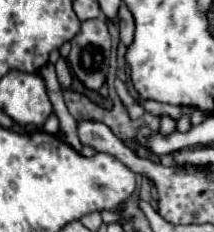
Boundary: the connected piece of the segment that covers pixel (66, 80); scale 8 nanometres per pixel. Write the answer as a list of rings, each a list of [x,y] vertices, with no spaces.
[[[60,58],[60,60],[56,62],[56,76],[58,76],[60,86],[70,86],[70,70],[68,70],[64,58]]]

